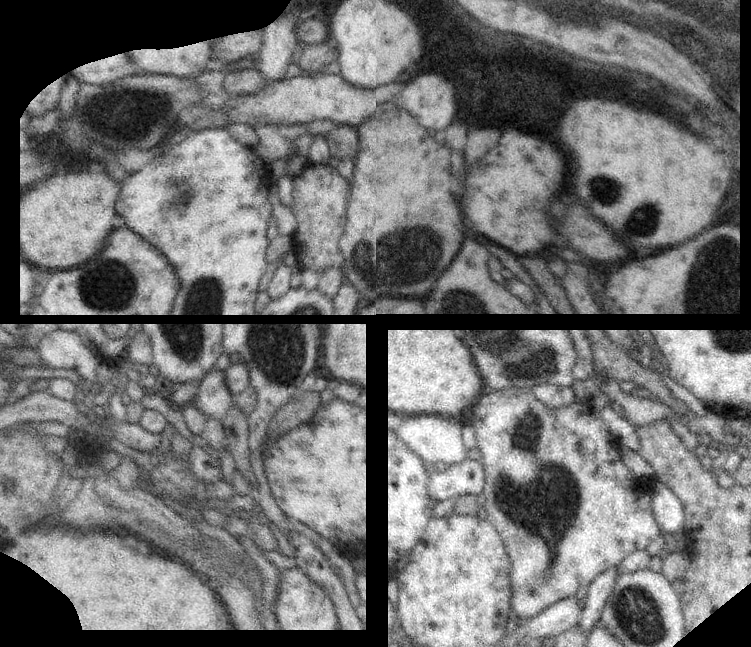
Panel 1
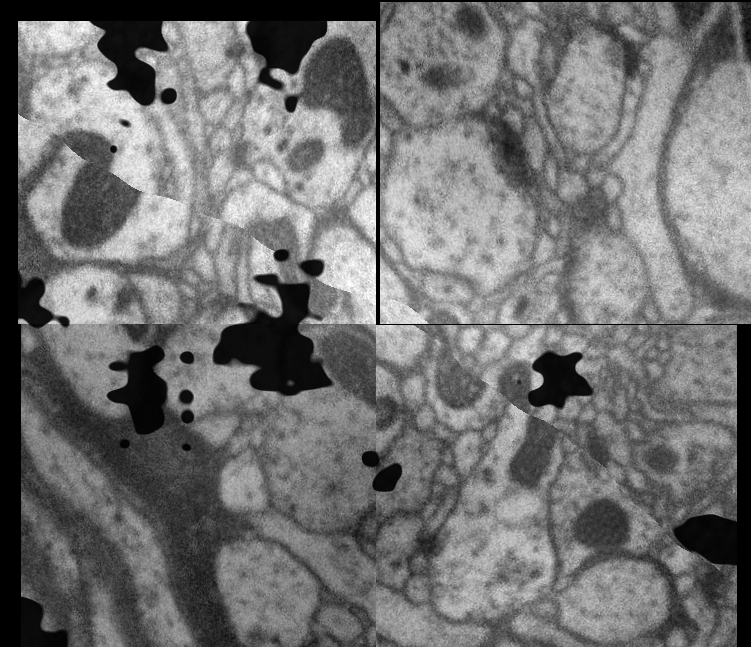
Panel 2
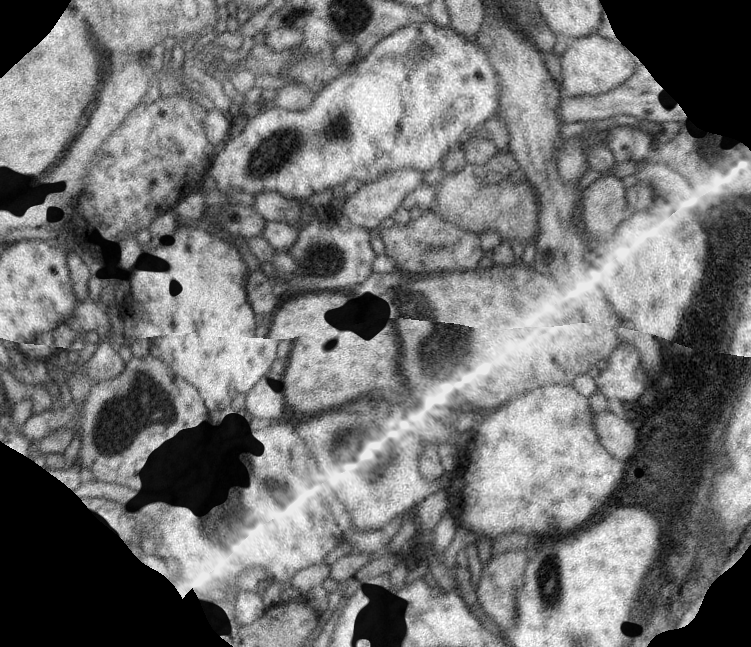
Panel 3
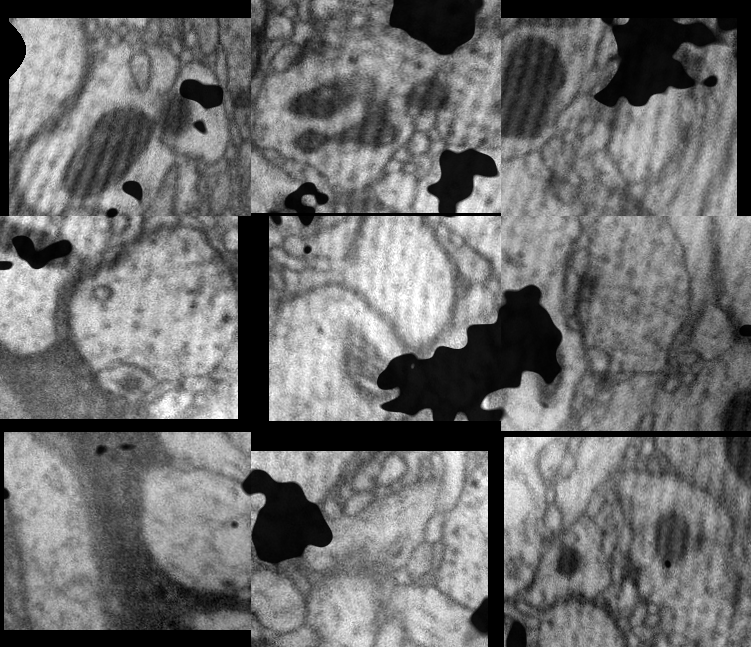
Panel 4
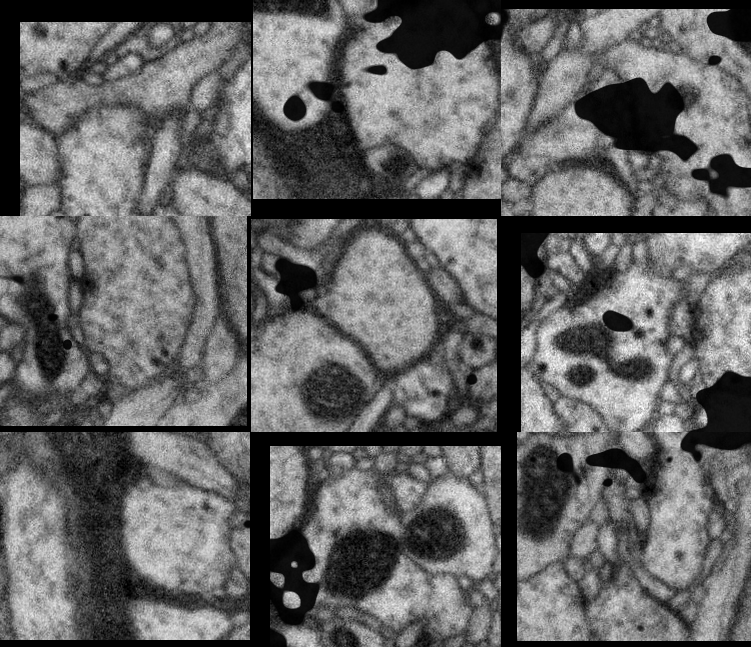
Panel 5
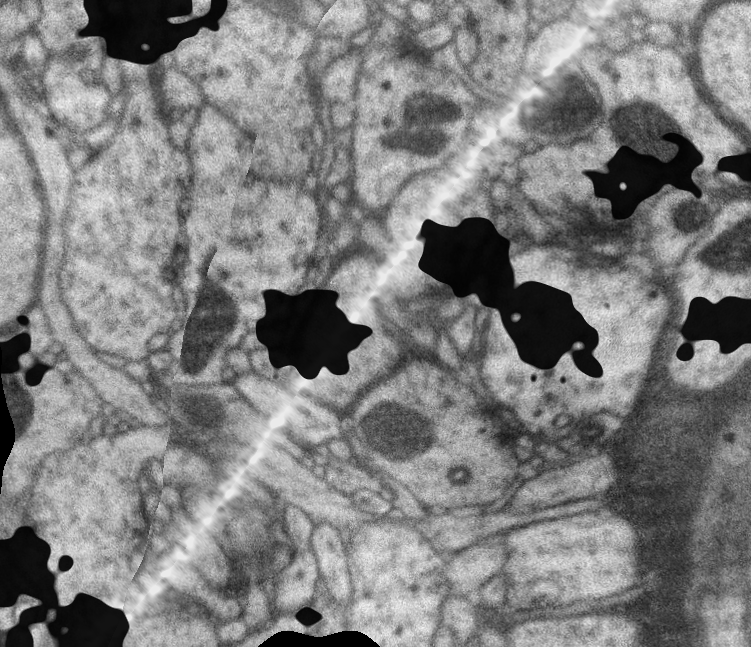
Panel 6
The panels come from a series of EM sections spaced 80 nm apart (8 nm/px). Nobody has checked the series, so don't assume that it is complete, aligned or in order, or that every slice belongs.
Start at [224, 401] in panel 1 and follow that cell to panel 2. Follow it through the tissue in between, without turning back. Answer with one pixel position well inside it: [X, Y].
[496, 343]

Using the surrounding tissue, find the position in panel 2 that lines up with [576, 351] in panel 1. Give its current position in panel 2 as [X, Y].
[226, 201]

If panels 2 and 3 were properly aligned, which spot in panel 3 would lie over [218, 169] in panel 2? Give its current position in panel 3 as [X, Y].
[356, 549]

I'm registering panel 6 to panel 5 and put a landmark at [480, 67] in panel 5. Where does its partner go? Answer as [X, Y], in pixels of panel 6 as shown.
[499, 342]

